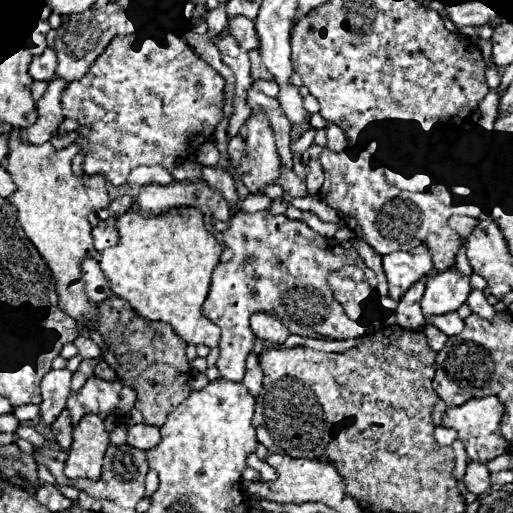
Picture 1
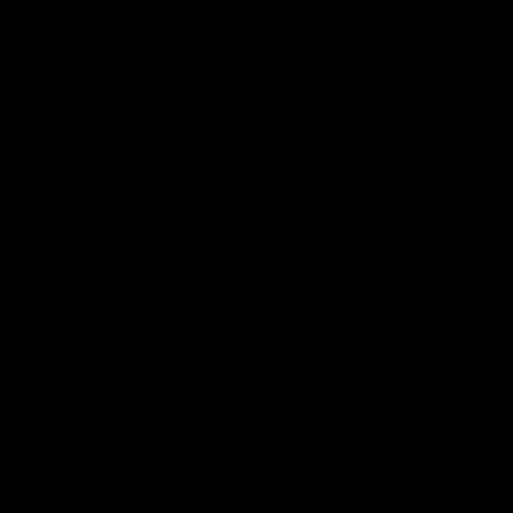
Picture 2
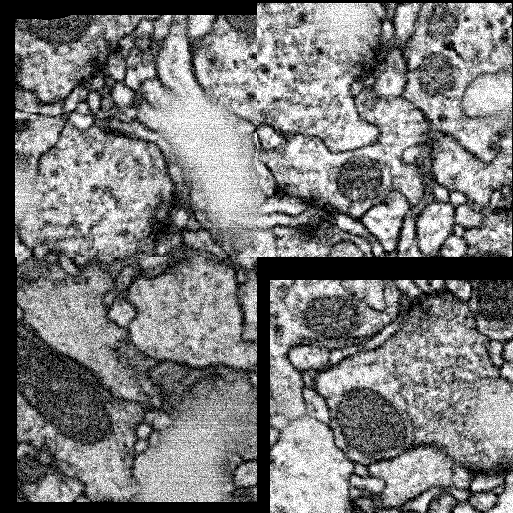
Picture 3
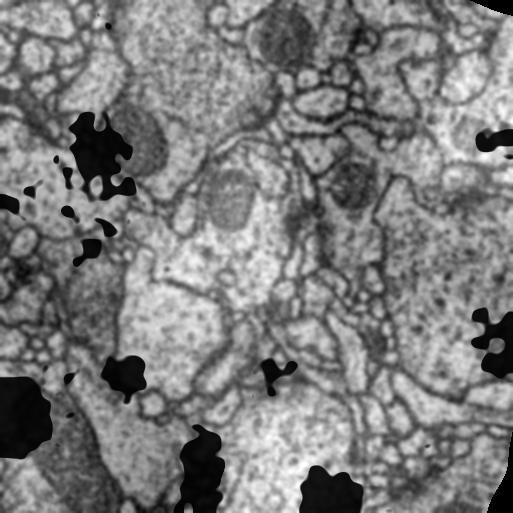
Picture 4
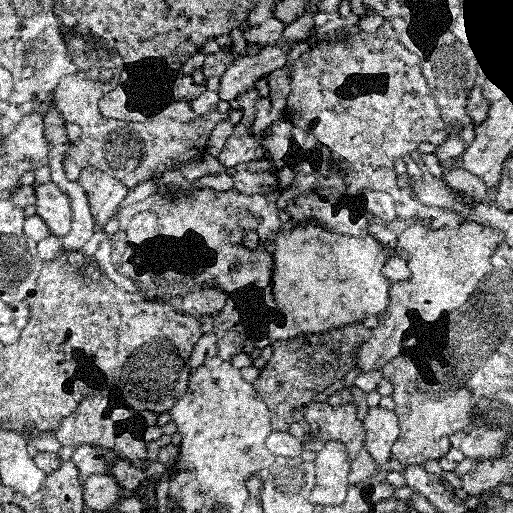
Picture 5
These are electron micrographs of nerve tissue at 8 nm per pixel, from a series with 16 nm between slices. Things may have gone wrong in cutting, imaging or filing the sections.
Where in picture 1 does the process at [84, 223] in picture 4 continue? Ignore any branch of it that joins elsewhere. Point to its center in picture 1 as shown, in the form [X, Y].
[198, 505]

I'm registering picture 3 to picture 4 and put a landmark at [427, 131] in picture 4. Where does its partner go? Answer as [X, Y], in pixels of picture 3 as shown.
[430, 119]

